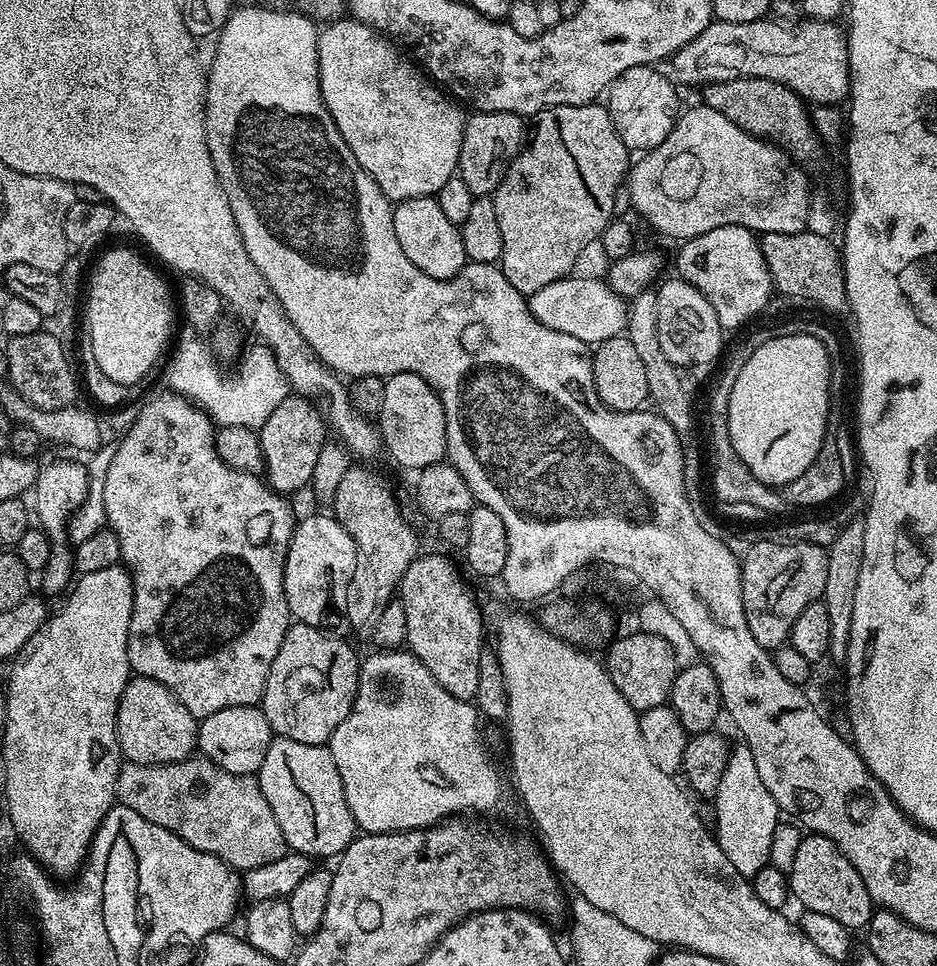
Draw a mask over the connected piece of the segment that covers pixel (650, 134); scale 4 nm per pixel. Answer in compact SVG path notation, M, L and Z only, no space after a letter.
M653 65L631 67L616 79L606 94L606 107L615 132L629 151L645 152L660 145L676 123L680 113L675 83Z

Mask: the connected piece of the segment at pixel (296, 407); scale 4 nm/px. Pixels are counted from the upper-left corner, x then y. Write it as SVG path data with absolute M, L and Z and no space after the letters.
M289 394L285 400L278 402L278 410L274 410L274 414L270 414L270 418L266 418L266 422L258 429L264 455L263 475L273 492L289 494L288 492L296 492L299 488L312 484L314 466L318 466L318 454L322 454L322 446L326 442L326 424L322 419L321 409L317 405L315 408L312 404L315 403L307 396Z

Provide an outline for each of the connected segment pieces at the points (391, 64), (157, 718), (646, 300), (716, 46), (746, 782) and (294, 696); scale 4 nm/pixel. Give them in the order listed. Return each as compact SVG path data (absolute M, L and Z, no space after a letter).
M341 18L331 21L325 28L328 29L326 29L325 32L323 29L318 36L318 47L320 49L320 59L318 61L320 93L326 102L326 110L330 110L330 114L334 118L334 122L338 126L342 138L346 142L346 146L350 146L354 158L358 158L360 168L366 170L366 174L370 174L370 178L374 178L374 182L382 190L382 194L388 197L389 201L399 202L402 200L409 200L410 198L435 194L447 180L457 175L460 167L462 134L464 133L464 121L466 119L465 109L461 107L447 91L437 87L437 85L433 83L433 81L429 79L429 77L425 75L425 73L421 71L421 69L417 67L417 65L413 63L391 39L385 38L381 33L377 32L376 29L371 28L370 25L363 24L360 20Z
M133 675L129 679L116 715L116 737L125 761L134 764L173 764L189 759L197 751L197 727L197 717L192 716L190 710L186 710L186 706L182 706L180 699L169 688L145 676Z
M645 290L633 297L629 303L628 339L634 343L634 348L642 358L642 366L646 371L646 382L649 399L664 420L676 432L677 436L686 438L692 430L692 408L686 390L680 380L677 365L672 364L662 351L657 334L657 302L655 291Z
M772 18L754 22L726 22L716 20L708 25L698 38L682 46L670 57L670 65L676 71L675 79L681 84L717 84L723 80L733 80L743 76L757 76L785 84L791 92L799 94L801 100L813 105L839 105L848 99L848 41L845 33L835 27L835 23L826 20L801 19L801 24L789 26Z
M742 742L728 753L728 765L722 770L722 782L716 800L716 828L714 835L722 854L730 858L734 870L742 877L751 878L770 862L770 846L774 830L782 823L782 813L774 794L766 790L754 766L754 754Z
M289 623L286 638L282 638L282 646L278 646L278 655L270 666L262 701L266 718L277 737L303 744L327 745L334 730L338 730L338 726L342 726L342 722L352 712L362 660L359 655L356 657L355 650L346 641L339 640L336 636L339 635L309 624Z

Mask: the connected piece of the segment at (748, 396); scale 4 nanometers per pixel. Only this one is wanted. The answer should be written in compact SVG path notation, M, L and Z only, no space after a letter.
M793 330L787 334L788 336L773 334L768 342L762 343L758 350L754 350L754 354L750 354L750 358L746 358L746 366L742 366L742 371L739 372L737 380L734 381L728 399L728 437L738 454L738 458L742 458L742 462L746 462L746 466L750 470L750 474L754 474L754 478L758 478L763 484L773 486L783 486L794 482L794 478L798 478L798 474L802 474L802 470L806 470L806 466L810 466L810 462L814 462L818 450L824 444L824 434L830 428L830 424L828 424L828 400L830 400L831 370L834 367L834 361L831 360L833 357L819 338L808 336L804 332L796 333Z

